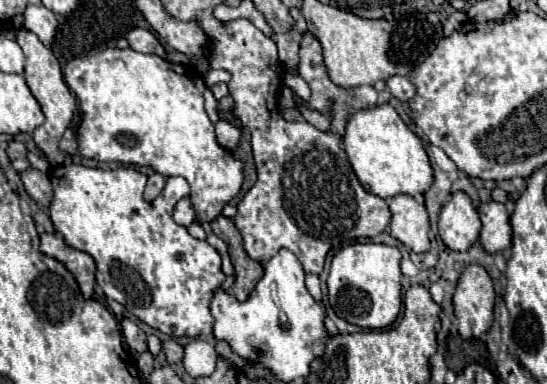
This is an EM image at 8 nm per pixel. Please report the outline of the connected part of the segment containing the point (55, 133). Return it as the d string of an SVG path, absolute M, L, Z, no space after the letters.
M20 28L20 30L16 30L16 42L22 46L22 50L26 54L26 72L24 72L24 76L26 76L28 88L34 94L34 98L38 100L38 104L42 106L42 112L46 116L44 124L34 130L34 142L46 154L46 158L50 162L58 164L60 158L62 158L62 154L58 150L58 142L60 142L64 130L72 122L72 116L74 116L74 110L76 110L76 96L70 92L70 88L66 86L66 82L62 78L62 70L60 70L58 58L54 56L54 52L50 48L46 48L38 40L36 34L32 34L26 28Z

